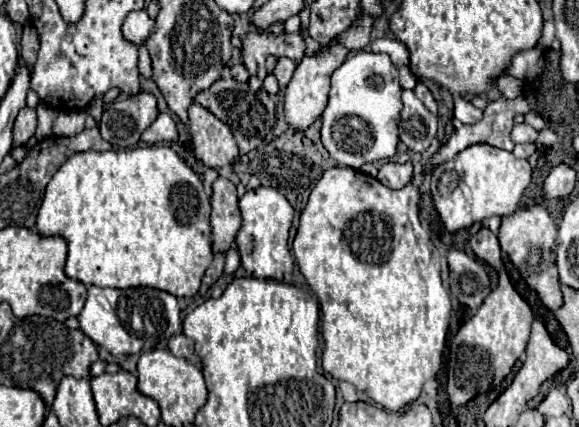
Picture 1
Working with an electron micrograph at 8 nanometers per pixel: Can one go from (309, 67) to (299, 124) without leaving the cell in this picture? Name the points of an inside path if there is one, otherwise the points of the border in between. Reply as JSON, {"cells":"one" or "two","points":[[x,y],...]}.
{"cells":"one","points":[[293,104]]}

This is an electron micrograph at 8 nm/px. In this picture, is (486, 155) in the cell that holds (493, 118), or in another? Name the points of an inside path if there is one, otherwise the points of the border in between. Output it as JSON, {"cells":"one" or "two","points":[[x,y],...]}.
{"cells":"two","points":[[430,171],[440,164],[449,162],[460,152],[474,144],[490,144],[490,146],[495,146],[508,152],[513,151]]}

